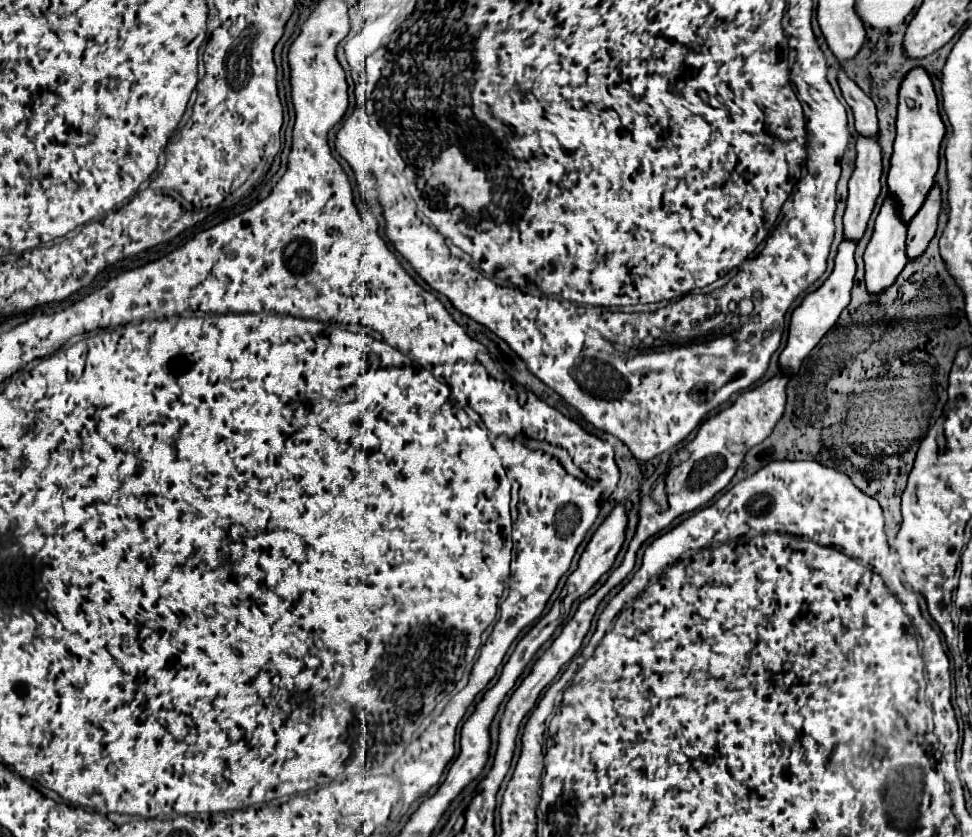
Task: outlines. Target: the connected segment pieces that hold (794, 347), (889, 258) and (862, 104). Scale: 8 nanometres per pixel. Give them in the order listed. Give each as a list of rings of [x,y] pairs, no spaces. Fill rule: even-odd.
[[[842,240],[838,246],[838,254],[836,254],[836,264],[832,274],[828,276],[828,280],[814,292],[810,292],[802,304],[792,312],[790,318],[790,328],[788,328],[788,344],[784,348],[784,352],[780,354],[780,368],[782,370],[790,370],[796,372],[796,368],[800,368],[804,356],[808,356],[808,352],[820,342],[820,338],[836,324],[840,312],[846,308],[846,304],[850,302],[850,288],[854,284],[854,272],[856,272],[856,262],[854,262],[854,250],[856,250],[856,242],[854,240]]]
[[[886,198],[884,206],[876,218],[876,226],[874,226],[870,244],[866,246],[866,252],[864,252],[864,264],[866,264],[864,282],[866,282],[866,290],[870,296],[880,296],[884,290],[888,290],[896,282],[896,278],[900,276],[904,266],[908,264],[908,258],[904,256],[904,240],[906,240],[906,226],[898,216],[896,202],[892,198]]]
[[[844,70],[838,72],[838,82],[840,82],[840,90],[842,90],[846,104],[854,112],[856,132],[862,136],[876,136],[878,134],[878,118],[876,118],[874,102],[856,86],[856,82]]]

